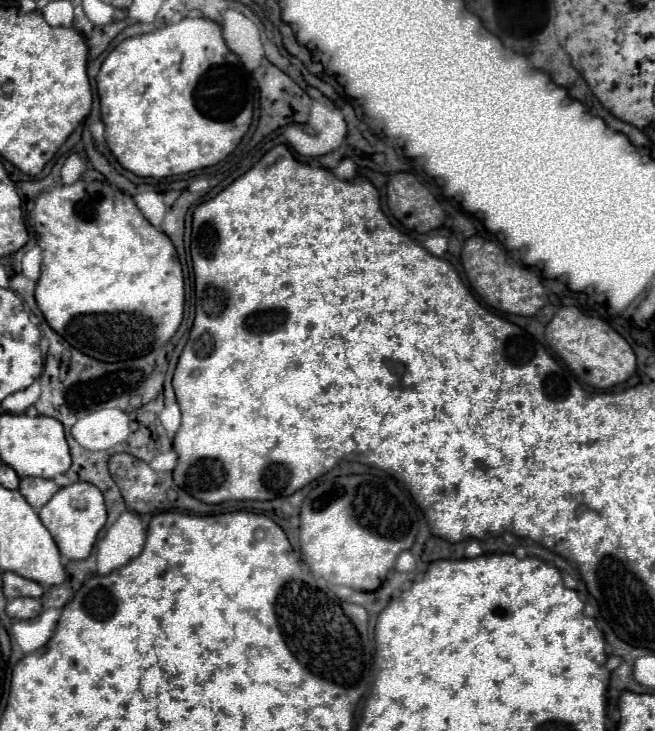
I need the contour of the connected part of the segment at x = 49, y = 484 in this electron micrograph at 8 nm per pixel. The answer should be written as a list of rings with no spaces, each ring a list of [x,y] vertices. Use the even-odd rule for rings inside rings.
[[[24,477],[20,481],[20,493],[26,497],[26,501],[40,511],[50,497],[58,491],[60,487],[52,479],[42,479],[42,477]]]

